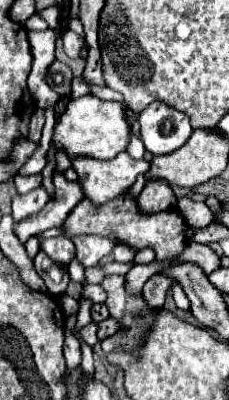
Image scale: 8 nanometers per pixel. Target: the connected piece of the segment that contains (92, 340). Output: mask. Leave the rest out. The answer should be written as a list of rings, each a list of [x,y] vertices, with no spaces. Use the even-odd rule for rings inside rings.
[[[89,322],[87,326],[83,326],[83,328],[79,330],[79,336],[81,336],[81,340],[87,342],[89,346],[95,346],[95,344],[99,342],[99,338],[97,338],[97,324],[95,324],[95,322]]]

